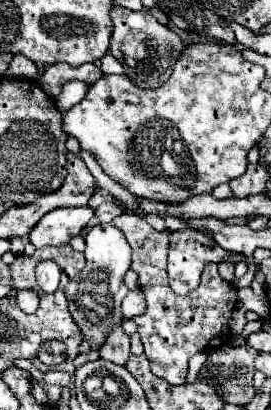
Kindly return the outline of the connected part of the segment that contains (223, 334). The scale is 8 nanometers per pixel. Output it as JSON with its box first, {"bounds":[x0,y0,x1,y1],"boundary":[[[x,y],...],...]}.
{"bounds":[112,213,238,385],"boundary":[[[124,213],[120,215],[120,219],[114,219],[112,223],[118,229],[122,229],[122,233],[126,235],[132,247],[132,269],[140,277],[140,287],[148,303],[146,313],[140,317],[134,317],[134,323],[138,325],[138,333],[144,343],[144,355],[148,357],[154,375],[166,379],[172,385],[182,385],[186,383],[188,361],[194,353],[216,349],[228,343],[230,339],[228,319],[238,301],[236,287],[232,287],[218,275],[216,263],[210,263],[204,269],[200,287],[192,291],[192,295],[186,295],[186,297],[172,295],[166,279],[170,231],[156,231],[134,213]]]}

